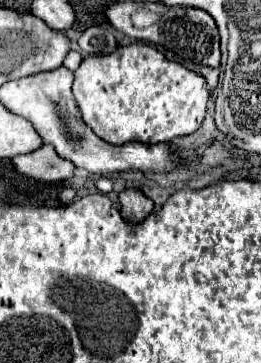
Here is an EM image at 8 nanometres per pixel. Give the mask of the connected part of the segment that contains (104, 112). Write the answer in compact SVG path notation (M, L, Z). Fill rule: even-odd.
M130 44L106 56L84 58L80 68L74 72L72 94L78 102L80 114L86 120L86 124L98 136L104 136L104 140L110 140L112 144L126 144L134 140L146 144L160 144L160 142L170 142L176 136L192 134L200 128L210 98L206 90L206 80L200 74L184 68L178 62L168 60L162 52L158 52L150 44Z

